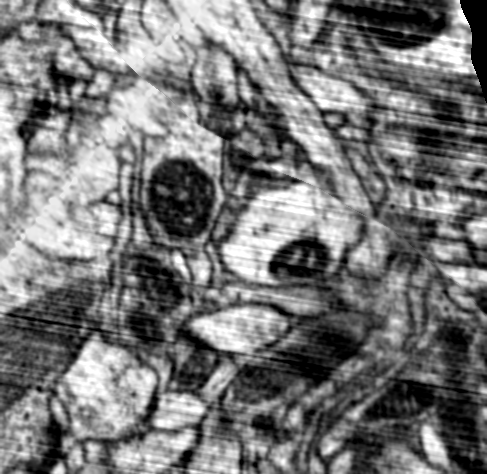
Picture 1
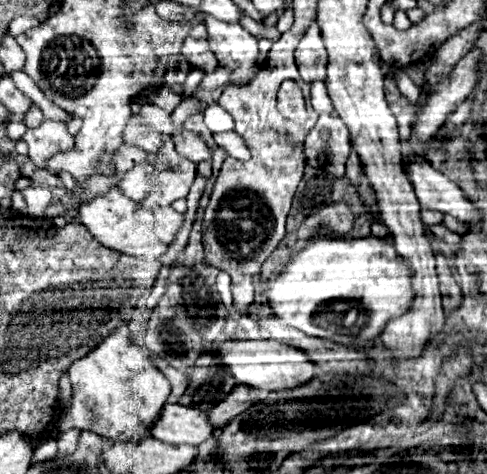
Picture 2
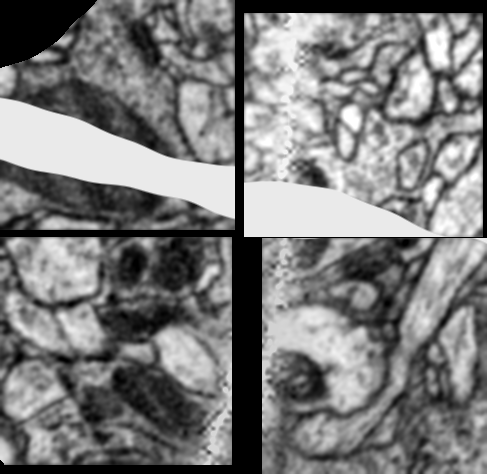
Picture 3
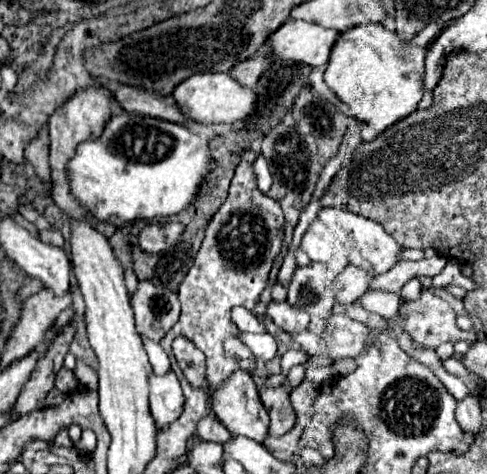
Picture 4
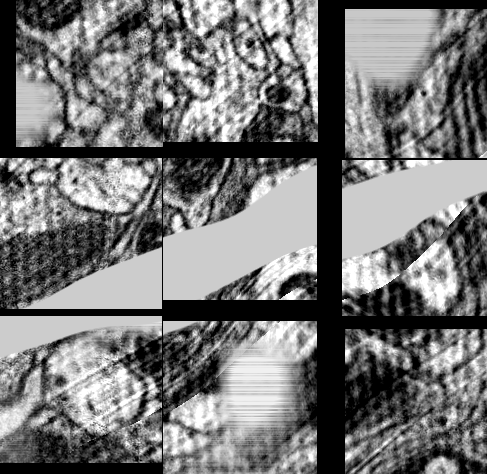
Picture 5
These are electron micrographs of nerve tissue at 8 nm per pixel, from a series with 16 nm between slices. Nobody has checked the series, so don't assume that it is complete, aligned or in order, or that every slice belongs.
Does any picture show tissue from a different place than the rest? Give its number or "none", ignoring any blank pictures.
none

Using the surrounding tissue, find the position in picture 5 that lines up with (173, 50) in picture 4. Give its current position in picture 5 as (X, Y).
(356, 406)

